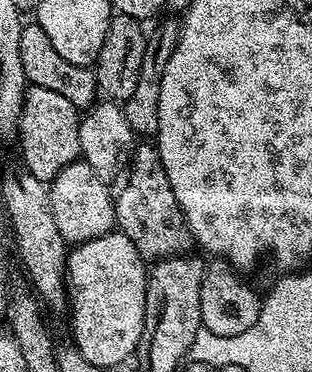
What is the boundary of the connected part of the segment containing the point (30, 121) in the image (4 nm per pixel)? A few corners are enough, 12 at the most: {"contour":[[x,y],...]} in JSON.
{"contour":[[29,85],[17,137],[23,168],[51,183],[81,157],[82,114]]}

